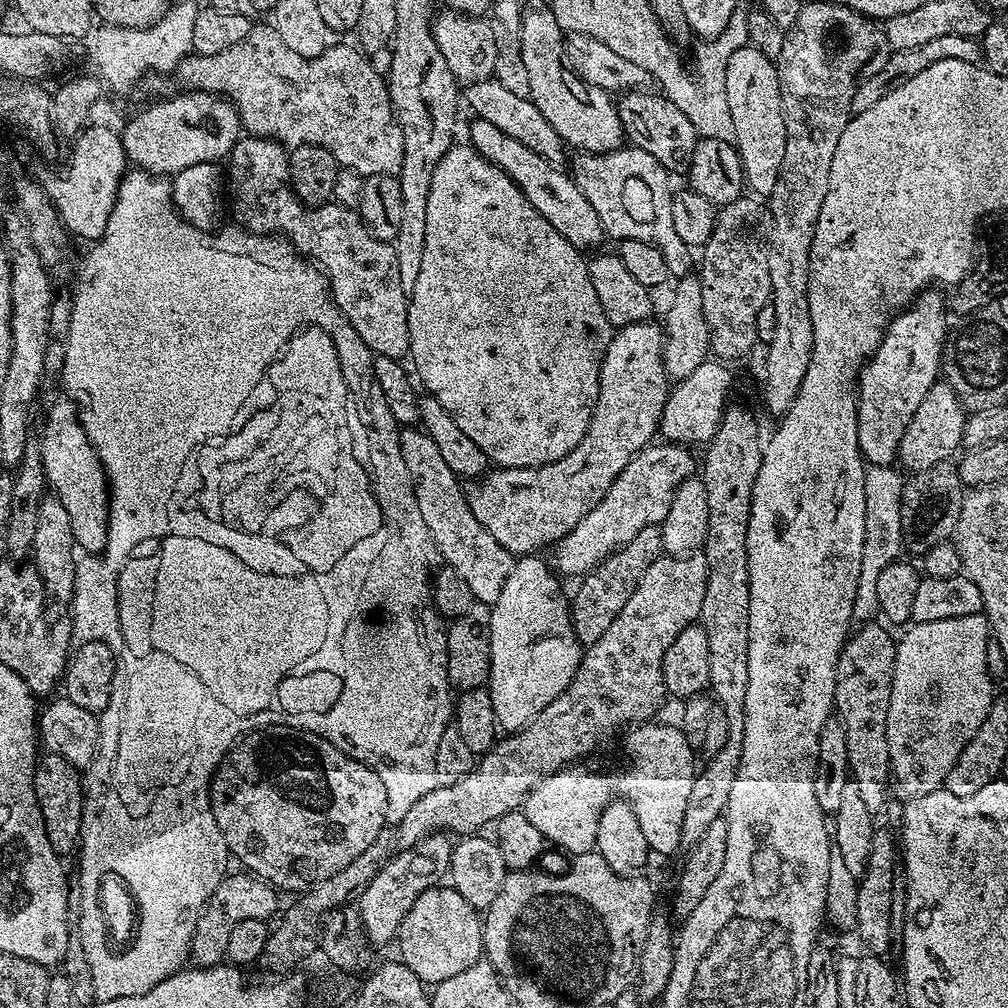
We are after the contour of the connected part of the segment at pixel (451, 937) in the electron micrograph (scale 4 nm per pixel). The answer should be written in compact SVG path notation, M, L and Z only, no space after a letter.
M451 886L427 888L406 914L400 924L399 959L423 981L425 985L435 986L444 979L461 974L476 960L481 959L484 947L482 916L477 909L462 898Z

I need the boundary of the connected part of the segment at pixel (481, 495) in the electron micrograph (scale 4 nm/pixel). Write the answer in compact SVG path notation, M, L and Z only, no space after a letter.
M641 322L617 328L612 333L608 349L600 359L600 381L598 382L598 398L588 423L586 434L570 454L558 458L558 462L543 464L540 468L501 468L493 467L475 481L476 484L467 493L468 505L490 530L494 542L498 542L507 552L513 554L536 554L545 548L551 549L563 536L570 534L598 502L610 490L614 478L626 470L626 466L640 452L645 451L653 443L652 435L656 432L656 423L660 420L660 411L665 411L670 400L670 382L663 370L663 338L659 323Z

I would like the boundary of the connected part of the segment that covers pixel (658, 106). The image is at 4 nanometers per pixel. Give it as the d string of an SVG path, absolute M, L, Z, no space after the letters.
M625 91L619 97L621 100L615 101L620 125L624 127L624 136L631 147L646 150L646 154L658 158L662 167L675 170L691 157L698 141L696 131L686 114L682 114L682 110L678 110L678 106L674 106L674 102L670 102L667 96L648 91Z

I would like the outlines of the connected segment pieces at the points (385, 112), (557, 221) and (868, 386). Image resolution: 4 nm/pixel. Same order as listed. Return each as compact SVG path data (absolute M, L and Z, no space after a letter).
M253 26L250 34L246 34L246 38L242 38L242 42L238 42L238 46L230 46L230 50L222 50L222 54L210 54L209 56L199 57L199 87L203 91L210 92L214 96L222 96L225 100L231 102L236 108L241 129L249 136L260 136L264 140L275 141L275 143L281 146L287 146L289 149L297 148L303 144L322 146L322 150L330 150L330 154L335 158L340 168L354 170L362 177L396 176L402 166L402 136L400 134L400 126L396 122L396 115L392 113L392 103L388 97L388 86L385 77L381 73L379 76L368 65L369 57L363 51L357 50L355 47L353 48L347 48L344 44L333 43L322 54L318 54L314 58L307 60L298 54L294 54L294 50L290 50L290 46L286 46L286 42L282 42L282 38L278 38L275 28L271 26L265 26L265 28Z
M473 119L472 129L469 130L467 139L477 152L487 156L492 163L504 171L509 178L517 184L525 198L534 206L558 234L565 236L571 244L581 250L589 250L600 239L605 239L604 227L598 222L598 216L594 214L594 208L576 186L575 180L567 171L559 172L548 160L543 160L535 147L527 148L522 142L514 142L514 138L506 138L498 126L490 126L490 122Z
M925 290L915 297L899 314L889 319L871 356L858 373L856 389L856 443L861 457L872 466L888 466L897 459L900 438L910 418L914 418L914 410L926 398L933 384L937 383L942 372L944 342L950 323L944 317L946 300L933 290Z

